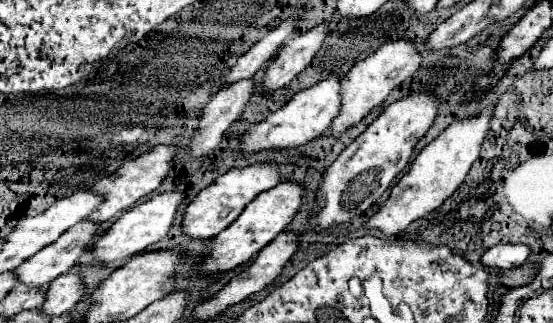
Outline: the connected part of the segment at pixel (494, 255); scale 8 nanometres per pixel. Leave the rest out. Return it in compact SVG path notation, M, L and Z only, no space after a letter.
M504 244L504 246L494 246L490 250L486 250L486 254L482 254L482 264L490 266L490 268L518 268L526 262L526 258L530 256L530 246L526 244Z

